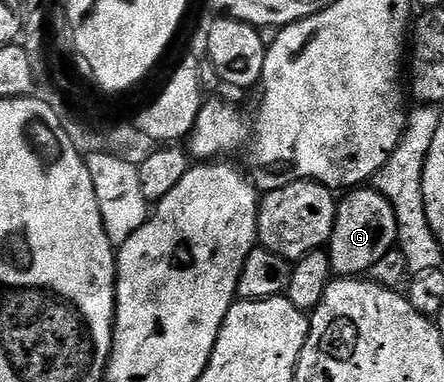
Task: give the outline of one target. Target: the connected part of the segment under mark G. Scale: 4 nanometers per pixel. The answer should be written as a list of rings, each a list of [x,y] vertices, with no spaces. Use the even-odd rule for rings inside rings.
[[[362,185],[355,187],[346,195],[349,196],[338,202],[335,225],[331,229],[327,250],[334,276],[361,277],[368,273],[377,261],[382,260],[384,254],[394,250],[397,241],[397,218],[391,201],[387,201],[387,197],[383,197],[383,193],[379,193],[376,186]]]

